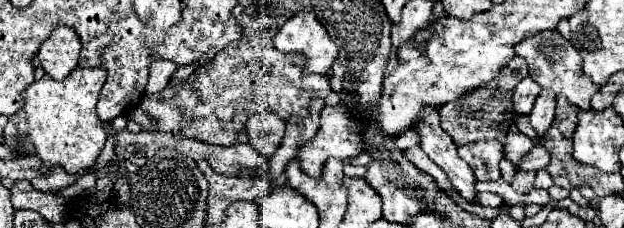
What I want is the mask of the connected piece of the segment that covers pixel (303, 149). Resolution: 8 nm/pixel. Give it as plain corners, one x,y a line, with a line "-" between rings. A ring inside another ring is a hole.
324,105
322,113
320,113
320,127
318,133
314,135
314,139
300,143
298,147
298,155
296,159
300,161
300,167
304,173
308,173
310,177
320,177
322,175
322,167
328,161
328,157
336,157
340,161
348,161
356,155
360,155
366,149
366,143
362,139
362,115
354,115
354,111
350,111
348,107
342,105

